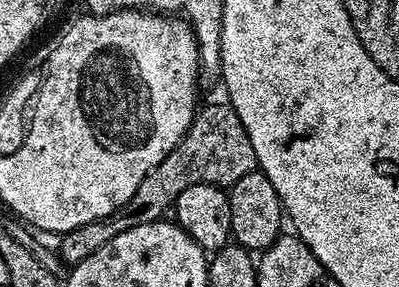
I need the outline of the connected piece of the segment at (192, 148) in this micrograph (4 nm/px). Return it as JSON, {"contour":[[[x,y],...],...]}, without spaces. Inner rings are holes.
{"contour":[[[222,102],[211,103],[208,107],[200,106],[196,110],[195,120],[191,122],[181,141],[171,150],[169,157],[165,157],[161,165],[145,173],[145,181],[137,185],[133,197],[129,197],[129,201],[125,201],[121,209],[109,213],[109,217],[89,221],[89,225],[77,225],[77,229],[62,232],[57,247],[64,264],[80,263],[85,257],[97,253],[101,245],[109,245],[113,237],[125,233],[125,229],[160,222],[164,218],[163,211],[170,212],[177,197],[181,197],[181,192],[189,189],[189,185],[204,183],[229,189],[237,181],[241,181],[245,173],[256,170],[253,141],[249,141],[249,133],[245,133],[245,125],[241,125],[241,117],[237,117],[230,102]]]}

